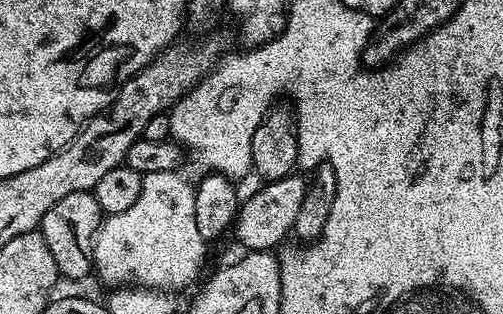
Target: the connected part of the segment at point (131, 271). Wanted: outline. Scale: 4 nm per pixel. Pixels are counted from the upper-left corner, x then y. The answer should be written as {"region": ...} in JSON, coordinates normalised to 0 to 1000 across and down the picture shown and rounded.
{"region":[[[324,545],[282,557],[276,634],[249,675],[215,685],[185,764],[185,854],[189,873],[217,917],[272,917],[354,930],[384,901],[408,841],[414,774],[390,723],[386,596],[354,545]]]}

